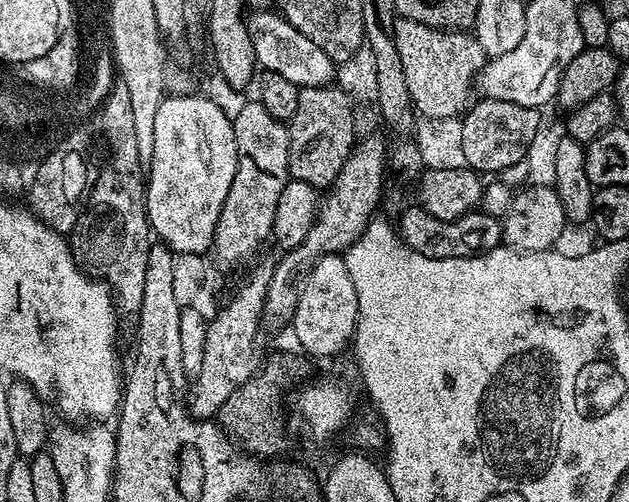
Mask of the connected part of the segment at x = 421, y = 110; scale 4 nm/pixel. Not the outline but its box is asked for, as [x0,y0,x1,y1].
[395,17,487,119]

